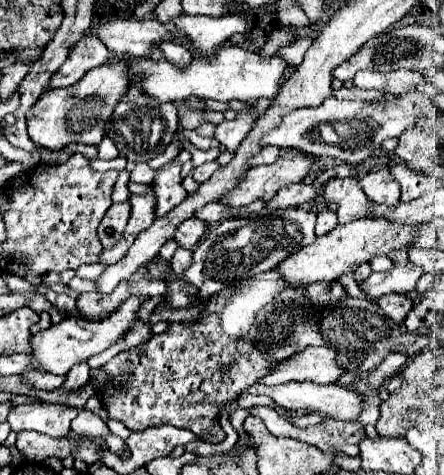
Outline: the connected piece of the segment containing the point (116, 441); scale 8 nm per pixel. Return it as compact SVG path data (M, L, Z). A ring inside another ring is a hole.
M107 432L107 434L103 436L103 440L105 440L105 446L107 446L111 452L115 452L115 454L119 454L119 452L125 448L125 440L119 438L119 436L115 436L113 432Z

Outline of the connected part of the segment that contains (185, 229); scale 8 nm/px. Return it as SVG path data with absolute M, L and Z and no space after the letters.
M187 218L185 222L181 222L173 234L173 240L181 246L181 248L187 248L187 250L193 250L195 244L203 238L207 230L207 222L199 222L195 218Z

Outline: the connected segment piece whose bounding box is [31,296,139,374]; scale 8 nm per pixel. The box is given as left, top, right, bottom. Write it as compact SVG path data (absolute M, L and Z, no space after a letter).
M131 296L121 310L113 312L111 316L99 320L99 322L89 322L81 318L79 314L63 318L59 324L53 324L47 330L39 330L37 334L31 334L31 356L33 356L33 370L43 370L51 374L67 374L75 364L91 358L109 348L113 342L119 340L127 332L127 328L137 320L139 312L139 298Z

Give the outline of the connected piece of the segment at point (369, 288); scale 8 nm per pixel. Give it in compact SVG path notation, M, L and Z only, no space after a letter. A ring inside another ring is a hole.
M411 262L407 266L395 264L389 272L373 272L367 278L367 282L359 282L359 288L369 298L377 300L383 294L391 294L391 292L405 294L413 290L420 277L421 268L419 266L413 266Z

